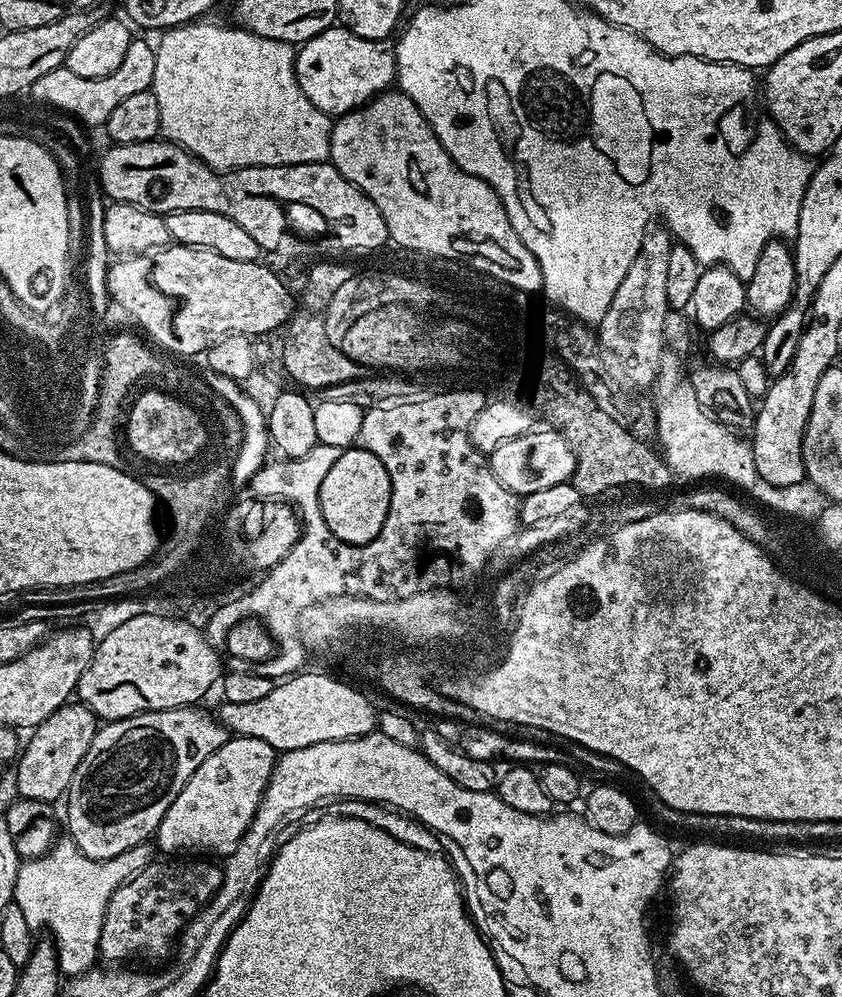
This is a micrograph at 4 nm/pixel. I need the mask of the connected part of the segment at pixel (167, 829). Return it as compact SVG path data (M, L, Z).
M233 735L228 741L222 745L221 748L218 750L214 750L214 754L210 754L210 758L206 758L206 762L202 762L202 766L198 766L198 770L194 770L194 774L190 778L190 782L186 782L186 786L182 786L182 794L178 794L178 798L174 798L174 806L170 806L170 810L166 810L166 814L162 818L162 822L159 826L156 827L156 835L154 837L155 843L158 845L160 843L160 848L162 851L161 853L164 854L203 854L205 857L208 858L225 858L231 855L233 851L236 850L236 848L239 846L241 840L244 839L245 836L249 835L251 826L252 826L252 819L256 816L256 811L258 810L258 806L260 805L260 799L264 797L264 791L266 790L266 786L268 785L268 780L272 777L272 771L274 770L274 766L276 765L278 759L278 753L275 748L272 748L269 744L266 742L262 742L262 738L250 738L249 736L238 736Z

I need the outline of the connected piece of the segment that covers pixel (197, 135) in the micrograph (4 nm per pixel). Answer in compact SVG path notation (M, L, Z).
M204 22L167 29L161 35L164 37L160 44L155 45L154 82L150 90L158 98L163 139L179 144L217 170L254 164L325 162L320 157L320 136L312 136L312 144L304 144L304 152L296 152L296 120L312 120L312 112L304 112L306 94L298 86L296 48L281 40L262 38L231 23L200 23Z

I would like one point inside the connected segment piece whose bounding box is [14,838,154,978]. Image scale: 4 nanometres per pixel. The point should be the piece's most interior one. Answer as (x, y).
(64, 891)

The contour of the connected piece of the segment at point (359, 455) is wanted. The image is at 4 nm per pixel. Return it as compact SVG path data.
M349 448L336 451L332 472L324 482L322 510L324 527L333 536L340 538L340 546L364 550L380 534L388 504L390 504L390 474L384 462L372 452L352 452Z

